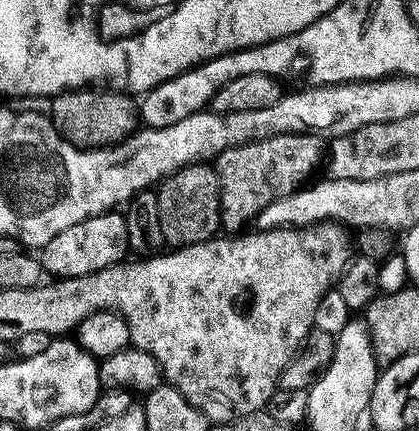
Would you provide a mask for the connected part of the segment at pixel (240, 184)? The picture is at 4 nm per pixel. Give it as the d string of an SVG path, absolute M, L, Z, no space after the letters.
M281 135L255 143L245 143L242 147L229 147L220 153L216 160L218 173L218 193L220 195L220 227L226 233L238 233L243 230L246 222L257 220L261 213L272 201L288 197L292 192L299 190L311 178L310 174L318 167L318 162L324 159L324 143L316 135Z

